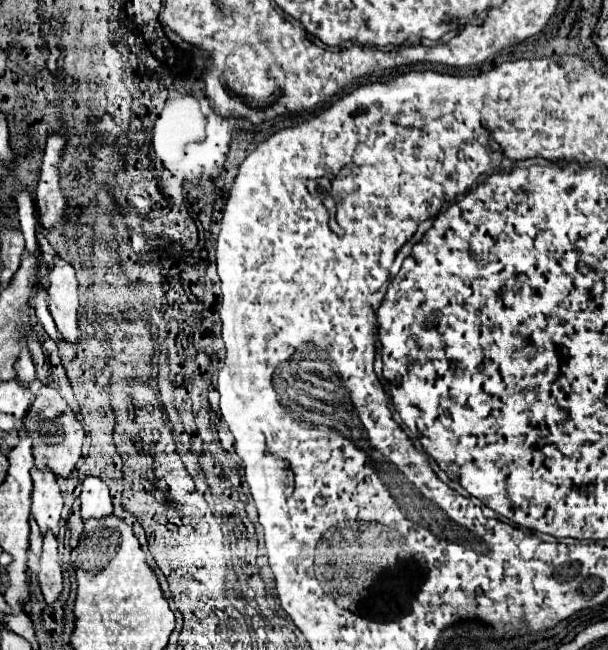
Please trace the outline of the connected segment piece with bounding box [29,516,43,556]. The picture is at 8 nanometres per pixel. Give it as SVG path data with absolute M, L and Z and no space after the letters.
M31 516L31 546L29 546L29 550L33 552L33 554L41 554L41 540L43 540L43 536L41 536L41 530L39 530L39 526L37 526L37 522L33 520L33 516Z

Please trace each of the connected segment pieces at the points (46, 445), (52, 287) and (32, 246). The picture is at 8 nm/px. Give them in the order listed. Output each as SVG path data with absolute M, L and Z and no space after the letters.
M49 386L39 388L39 392L29 408L29 414L25 418L25 426L33 438L35 466L49 466L57 476L67 476L77 466L85 434L83 434L79 422L75 420L71 408L59 396L57 390L49 388Z
M55 256L53 268L47 272L47 294L49 294L47 296L49 312L63 340L77 342L79 338L79 330L77 330L79 298L77 298L75 270L71 264L67 264L59 256Z
M25 188L19 190L17 204L19 204L19 228L25 236L25 250L31 252L31 254L37 254L39 246L37 246L37 240L35 240L35 228L37 228L35 206L31 202L31 196L25 192Z

